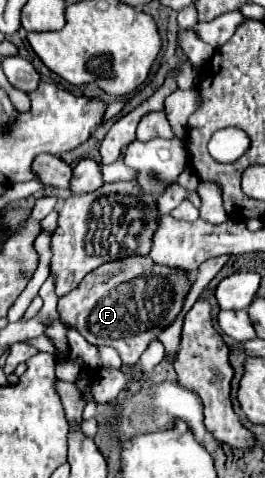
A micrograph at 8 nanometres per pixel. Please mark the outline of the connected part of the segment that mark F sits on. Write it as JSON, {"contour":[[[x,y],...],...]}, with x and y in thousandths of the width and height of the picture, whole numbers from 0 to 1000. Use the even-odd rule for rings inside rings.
{"contour":[[[475,538],[377,554],[257,617],[226,621],[226,667],[294,688],[347,722],[415,722],[468,759],[513,759],[558,718],[657,672],[732,575],[581,554],[566,538]]]}

